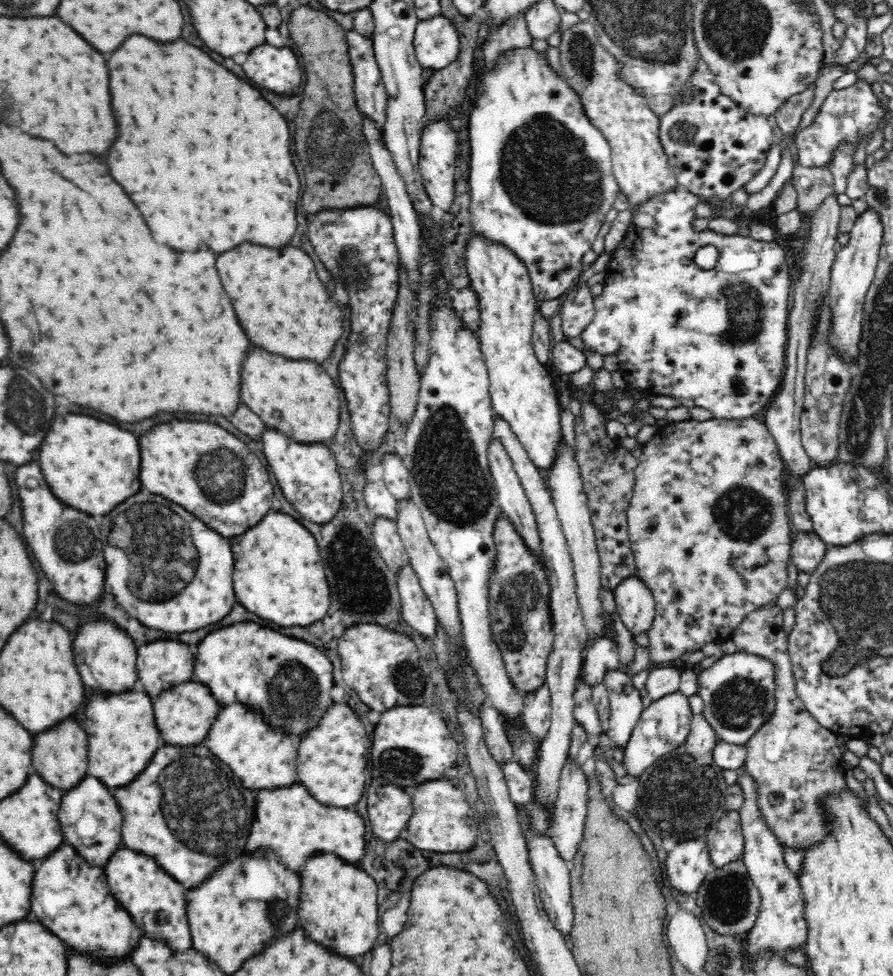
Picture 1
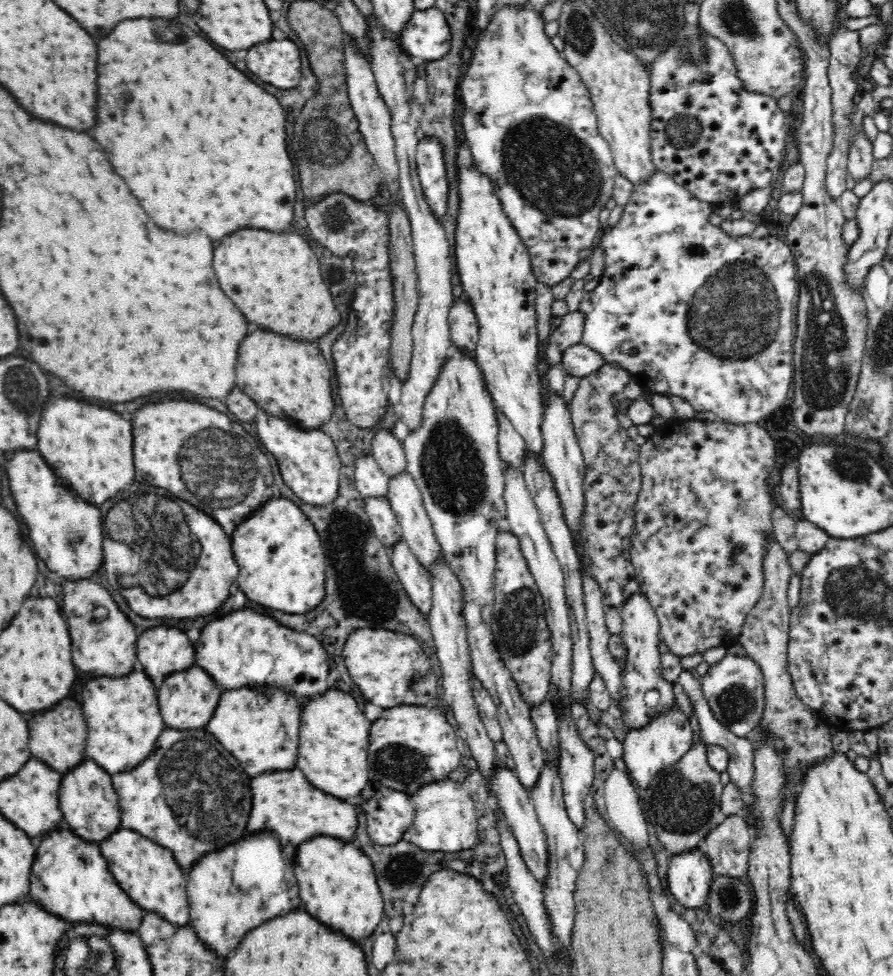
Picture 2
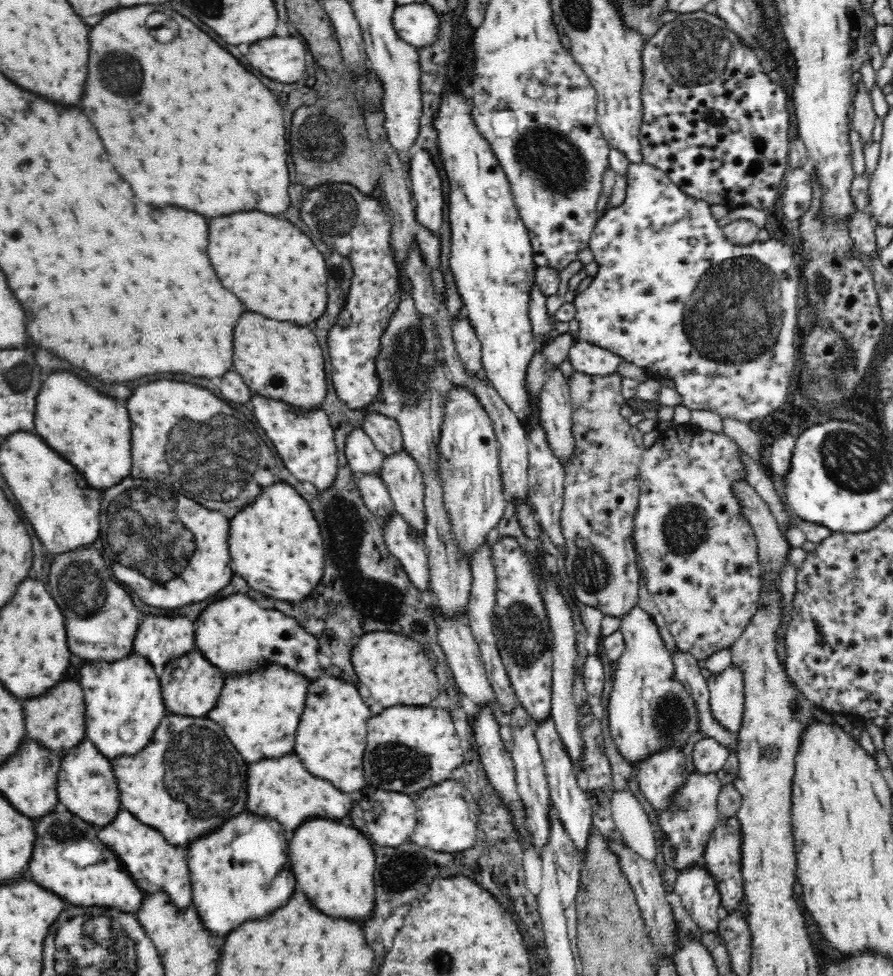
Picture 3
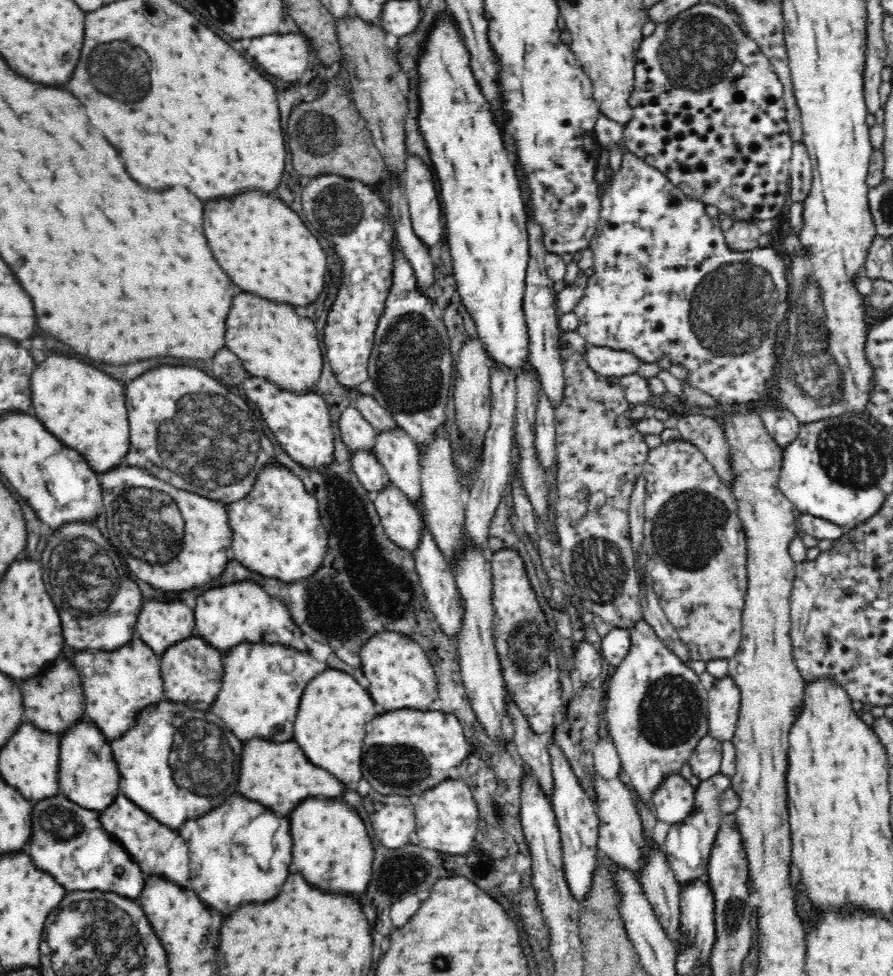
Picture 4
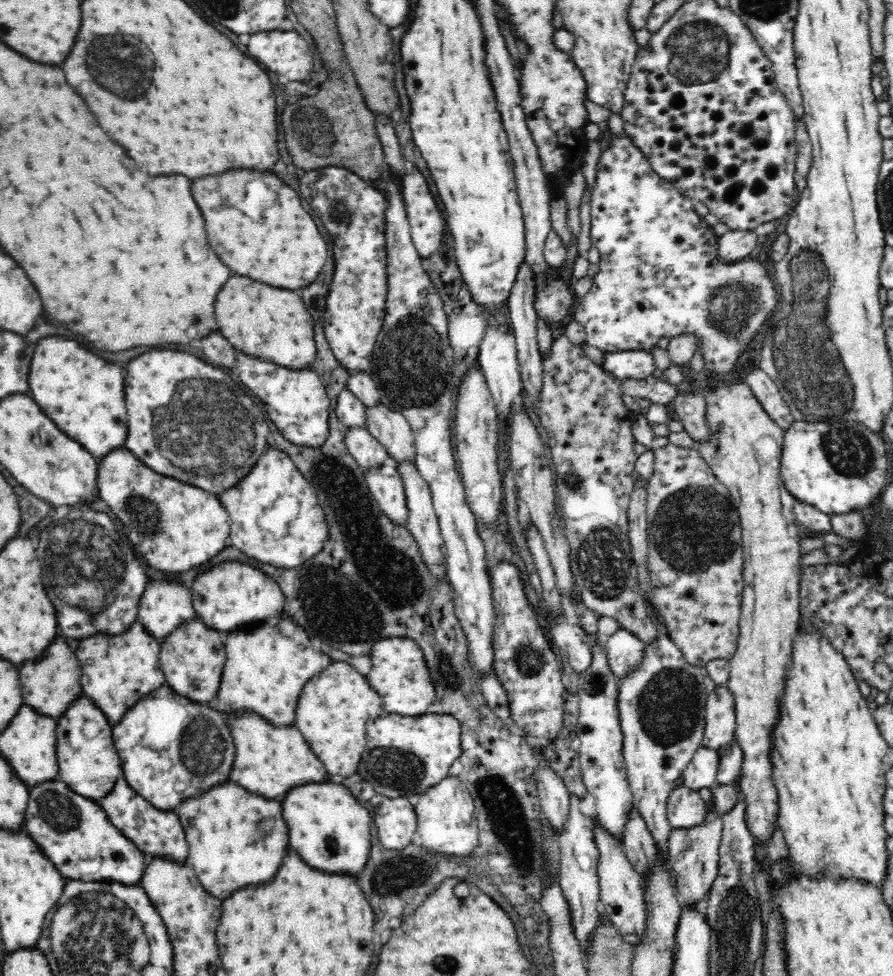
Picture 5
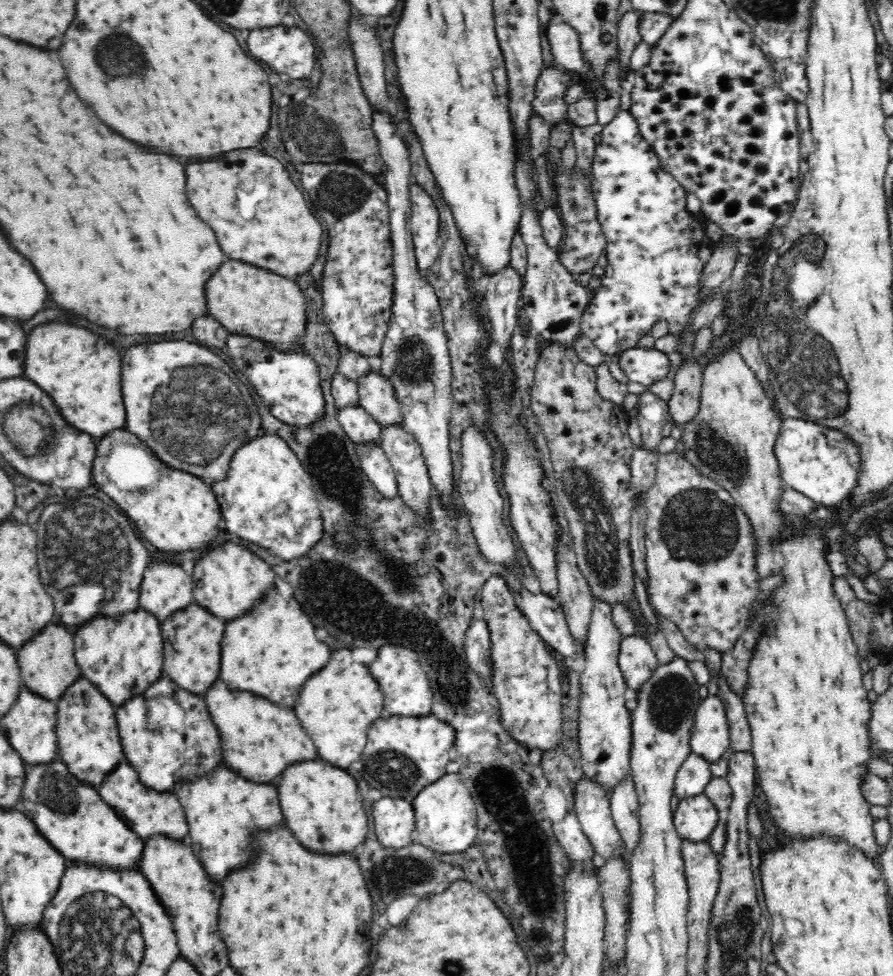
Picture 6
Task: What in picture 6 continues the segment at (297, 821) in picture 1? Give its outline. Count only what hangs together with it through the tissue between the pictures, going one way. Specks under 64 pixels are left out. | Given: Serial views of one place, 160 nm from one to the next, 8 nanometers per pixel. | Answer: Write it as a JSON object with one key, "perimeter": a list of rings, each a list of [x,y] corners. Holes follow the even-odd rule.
{"perimeter":[[[220,680],[205,694],[210,716],[222,736],[224,760],[242,778],[258,784],[274,784],[288,766],[316,760],[316,748],[302,730],[300,722],[296,722],[294,710],[276,706],[266,698],[258,698],[246,692],[232,692]]]}

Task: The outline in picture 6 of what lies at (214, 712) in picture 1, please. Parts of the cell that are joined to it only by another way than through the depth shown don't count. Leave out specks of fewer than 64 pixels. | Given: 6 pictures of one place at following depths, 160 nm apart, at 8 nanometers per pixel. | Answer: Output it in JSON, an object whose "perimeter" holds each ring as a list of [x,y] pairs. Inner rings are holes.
{"perimeter":[[[194,602],[175,613],[160,626],[164,639],[164,675],[181,689],[205,694],[220,674],[220,648],[226,622]]]}

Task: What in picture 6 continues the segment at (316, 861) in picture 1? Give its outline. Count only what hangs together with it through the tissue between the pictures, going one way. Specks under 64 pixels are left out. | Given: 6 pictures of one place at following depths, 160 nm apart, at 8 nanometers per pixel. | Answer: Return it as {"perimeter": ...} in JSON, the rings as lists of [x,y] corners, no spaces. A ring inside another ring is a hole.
{"perimeter":[[[302,762],[296,766],[290,766],[290,770],[280,776],[278,784],[280,794],[280,806],[284,812],[286,826],[294,832],[296,840],[318,854],[352,854],[354,848],[359,848],[366,840],[368,832],[368,814],[364,810],[364,804],[358,800],[358,788],[356,780],[340,768],[332,768],[326,762]]]}

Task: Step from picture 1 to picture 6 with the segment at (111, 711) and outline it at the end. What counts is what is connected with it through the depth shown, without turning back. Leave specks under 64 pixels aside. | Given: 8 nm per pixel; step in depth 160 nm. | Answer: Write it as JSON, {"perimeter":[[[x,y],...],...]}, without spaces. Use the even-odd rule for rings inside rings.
{"perimeter":[[[144,609],[124,613],[122,617],[96,617],[73,631],[75,659],[86,677],[118,708],[132,697],[141,695],[164,676],[164,651],[161,624]]]}

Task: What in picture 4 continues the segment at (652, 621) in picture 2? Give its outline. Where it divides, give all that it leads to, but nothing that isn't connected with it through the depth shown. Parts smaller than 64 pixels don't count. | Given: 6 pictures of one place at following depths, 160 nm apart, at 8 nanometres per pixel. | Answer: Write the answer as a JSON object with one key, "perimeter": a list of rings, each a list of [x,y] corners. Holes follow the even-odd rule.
{"perimeter":[[[643,617],[627,631],[630,635],[630,650],[622,662],[612,669],[611,679],[604,687],[605,716],[609,737],[620,757],[621,770],[627,784],[633,787],[644,804],[651,806],[652,794],[664,776],[679,772],[698,741],[709,734],[708,693],[696,672],[672,653],[666,643],[660,640],[655,628]]]}

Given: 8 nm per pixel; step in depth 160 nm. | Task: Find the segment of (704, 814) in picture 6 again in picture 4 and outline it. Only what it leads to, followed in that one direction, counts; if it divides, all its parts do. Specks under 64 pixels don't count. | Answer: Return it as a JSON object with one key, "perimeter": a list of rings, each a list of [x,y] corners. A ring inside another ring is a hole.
{"perimeter":[[[680,771],[664,776],[650,800],[656,818],[671,826],[683,822],[692,813],[694,788]]]}

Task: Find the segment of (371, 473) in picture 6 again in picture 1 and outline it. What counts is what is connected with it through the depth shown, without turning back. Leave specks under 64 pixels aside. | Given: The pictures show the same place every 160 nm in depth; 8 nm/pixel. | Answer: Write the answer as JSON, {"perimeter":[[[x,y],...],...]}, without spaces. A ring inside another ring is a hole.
{"perimeter":[[[408,566],[396,576],[402,619],[420,635],[432,640],[437,633],[438,619],[420,586],[416,571]]]}

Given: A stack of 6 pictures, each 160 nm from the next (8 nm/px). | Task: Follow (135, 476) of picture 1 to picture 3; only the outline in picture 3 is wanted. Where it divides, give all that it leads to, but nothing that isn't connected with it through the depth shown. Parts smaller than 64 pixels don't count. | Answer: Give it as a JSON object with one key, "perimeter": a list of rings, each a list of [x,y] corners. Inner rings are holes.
{"perimeter":[[[56,372],[46,378],[36,398],[35,422],[35,434],[72,463],[90,487],[104,492],[131,473],[131,422],[126,406],[88,386],[80,376]]]}

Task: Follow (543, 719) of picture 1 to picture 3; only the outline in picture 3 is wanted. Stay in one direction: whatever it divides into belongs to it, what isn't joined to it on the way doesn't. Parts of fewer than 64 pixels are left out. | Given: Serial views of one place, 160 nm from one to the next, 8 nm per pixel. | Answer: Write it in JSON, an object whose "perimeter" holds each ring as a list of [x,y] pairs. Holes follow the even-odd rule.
{"perimeter":[[[552,716],[542,720],[542,722],[536,722],[535,737],[539,744],[539,751],[543,756],[547,783],[550,789],[550,800],[558,812],[558,819],[562,820],[562,825],[564,825],[572,841],[574,841],[576,848],[584,851],[589,840],[588,836],[591,828],[593,828],[588,793],[578,786],[570,755],[568,755],[568,751],[564,747]]]}

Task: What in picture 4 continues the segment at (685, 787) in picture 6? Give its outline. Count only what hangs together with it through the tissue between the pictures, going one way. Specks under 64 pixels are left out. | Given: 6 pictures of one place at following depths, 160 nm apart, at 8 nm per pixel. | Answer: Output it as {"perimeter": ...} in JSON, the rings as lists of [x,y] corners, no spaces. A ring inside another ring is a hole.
{"perimeter":[[[708,734],[698,741],[688,761],[693,775],[699,780],[706,780],[720,772],[721,760],[721,742]]]}

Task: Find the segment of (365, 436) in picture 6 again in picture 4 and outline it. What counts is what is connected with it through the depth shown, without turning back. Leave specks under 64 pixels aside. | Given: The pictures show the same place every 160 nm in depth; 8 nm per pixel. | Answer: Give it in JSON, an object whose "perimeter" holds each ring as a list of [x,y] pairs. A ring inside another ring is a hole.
{"perimeter":[[[356,451],[351,455],[351,463],[360,484],[372,497],[390,484],[386,470],[370,451]]]}

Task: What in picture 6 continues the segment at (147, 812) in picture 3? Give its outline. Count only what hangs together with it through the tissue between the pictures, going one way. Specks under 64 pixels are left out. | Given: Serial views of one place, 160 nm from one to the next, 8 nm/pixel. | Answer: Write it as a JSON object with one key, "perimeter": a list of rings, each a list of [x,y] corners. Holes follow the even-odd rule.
{"perimeter":[[[166,675],[152,683],[152,686],[149,686],[141,695],[132,697],[116,708],[115,717],[125,760],[130,763],[132,769],[136,770],[142,785],[146,785],[156,793],[173,792],[176,783],[186,781],[193,783],[208,772],[212,772],[224,760],[220,734],[214,722],[210,720],[208,706],[204,704],[204,700],[200,696],[194,696],[187,690],[181,689]]]}

